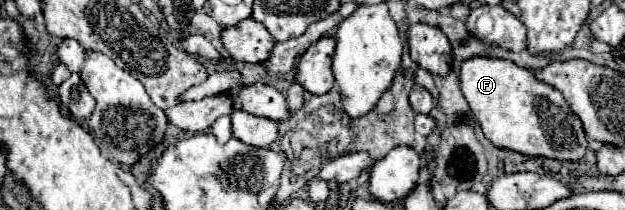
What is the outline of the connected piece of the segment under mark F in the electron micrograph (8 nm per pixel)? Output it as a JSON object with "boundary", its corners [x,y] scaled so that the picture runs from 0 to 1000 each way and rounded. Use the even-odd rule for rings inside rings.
{"boundary":[[[752,276],[739,305],[736,419],[774,648],[794,705],[899,771],[931,762],[941,667],[928,562],[912,524],[890,419],[858,381],[848,333],[832,324],[816,286]]]}

